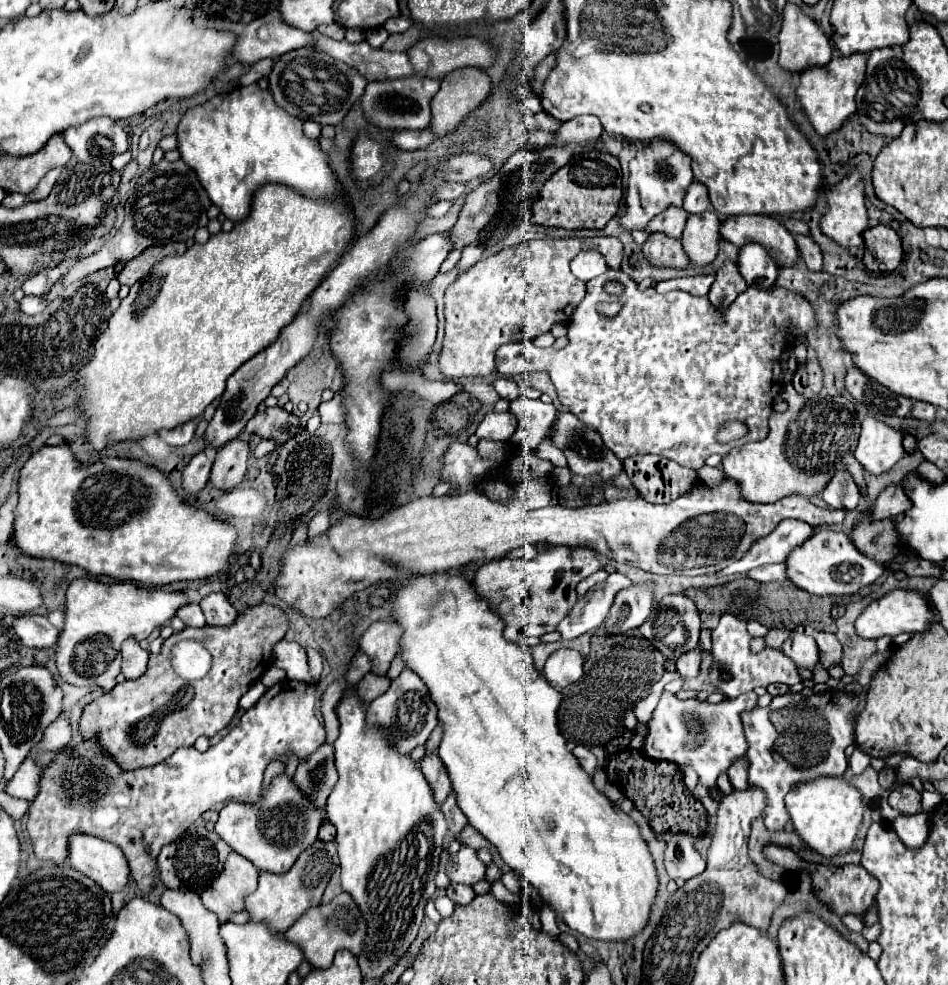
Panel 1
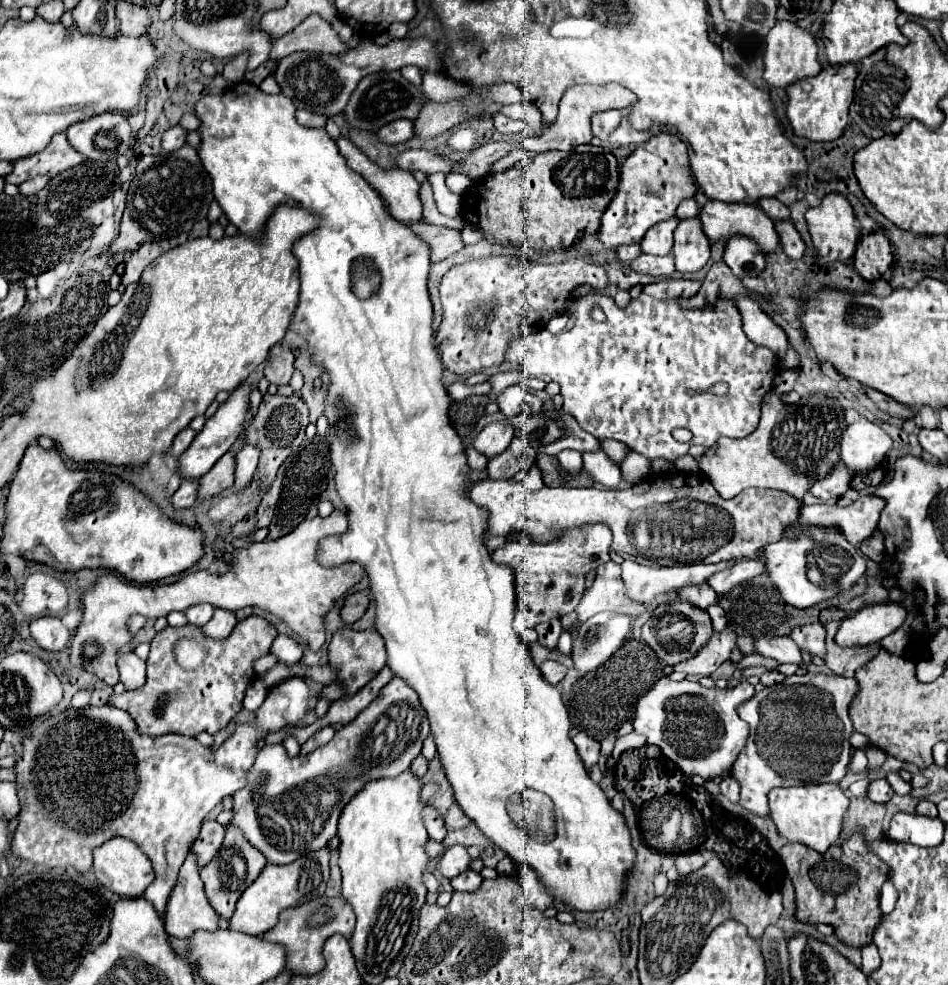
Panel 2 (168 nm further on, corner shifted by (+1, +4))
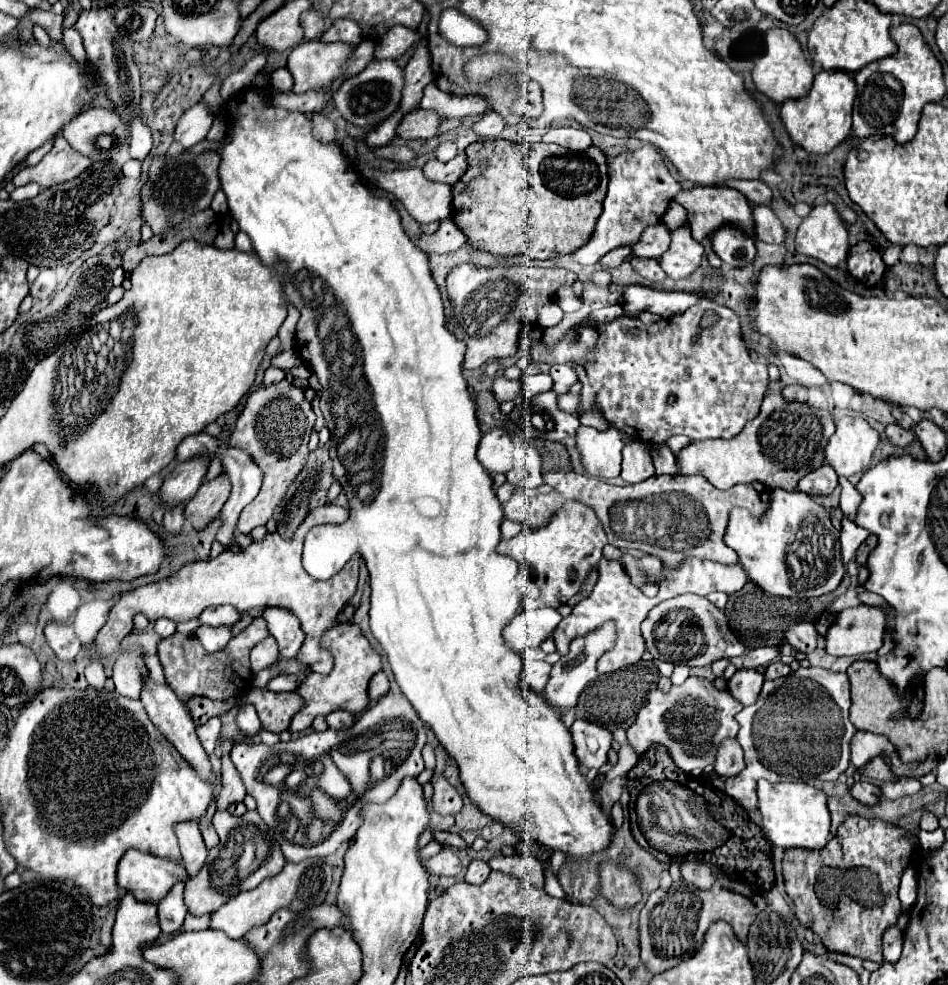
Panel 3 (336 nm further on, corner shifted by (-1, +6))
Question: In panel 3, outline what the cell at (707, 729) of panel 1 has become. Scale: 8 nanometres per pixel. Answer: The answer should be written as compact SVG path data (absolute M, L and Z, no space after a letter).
M689 677L685 683L673 685L669 693L653 689L647 705L637 713L635 723L627 729L627 739L629 743L635 743L639 755L643 755L651 745L663 745L673 763L681 771L691 773L697 767L705 769L707 765L713 765L719 743L737 735L739 725L735 715L741 709L743 703L739 703L729 689L721 691L705 677Z

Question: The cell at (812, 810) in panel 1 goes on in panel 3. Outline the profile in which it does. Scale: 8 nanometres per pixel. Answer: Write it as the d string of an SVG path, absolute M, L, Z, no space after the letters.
M759 781L759 811L763 815L763 825L773 847L805 847L823 849L831 839L831 815L827 807L827 795L807 783L769 783Z

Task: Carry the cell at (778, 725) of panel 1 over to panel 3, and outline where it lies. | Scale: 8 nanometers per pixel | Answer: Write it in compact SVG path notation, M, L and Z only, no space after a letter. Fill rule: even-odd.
M799 667L791 671L787 677L765 681L757 701L745 707L735 719L741 725L737 733L737 741L745 751L745 769L743 775L725 781L725 793L741 803L747 811L757 811L757 781L799 781L807 785L821 787L825 781L835 781L849 767L849 741L855 735L855 727L849 719L849 679L845 673L833 673L821 667ZM791 725L795 731L795 741L813 741L813 749L809 753L789 751L781 747L781 741L789 737L781 737L779 729Z

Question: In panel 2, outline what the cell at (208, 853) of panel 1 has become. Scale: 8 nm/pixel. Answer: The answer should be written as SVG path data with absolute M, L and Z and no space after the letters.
M205 821L193 849L197 851L201 845L215 845L215 853L217 853L217 849L223 843L223 835L225 835L225 827L223 825L219 825L217 821Z

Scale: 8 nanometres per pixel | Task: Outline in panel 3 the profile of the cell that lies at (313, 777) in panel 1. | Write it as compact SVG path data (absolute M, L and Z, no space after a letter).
M335 711L335 713L329 713L325 719L327 719L329 729L335 729L335 731L347 729L355 723L355 715L351 715L349 711Z

